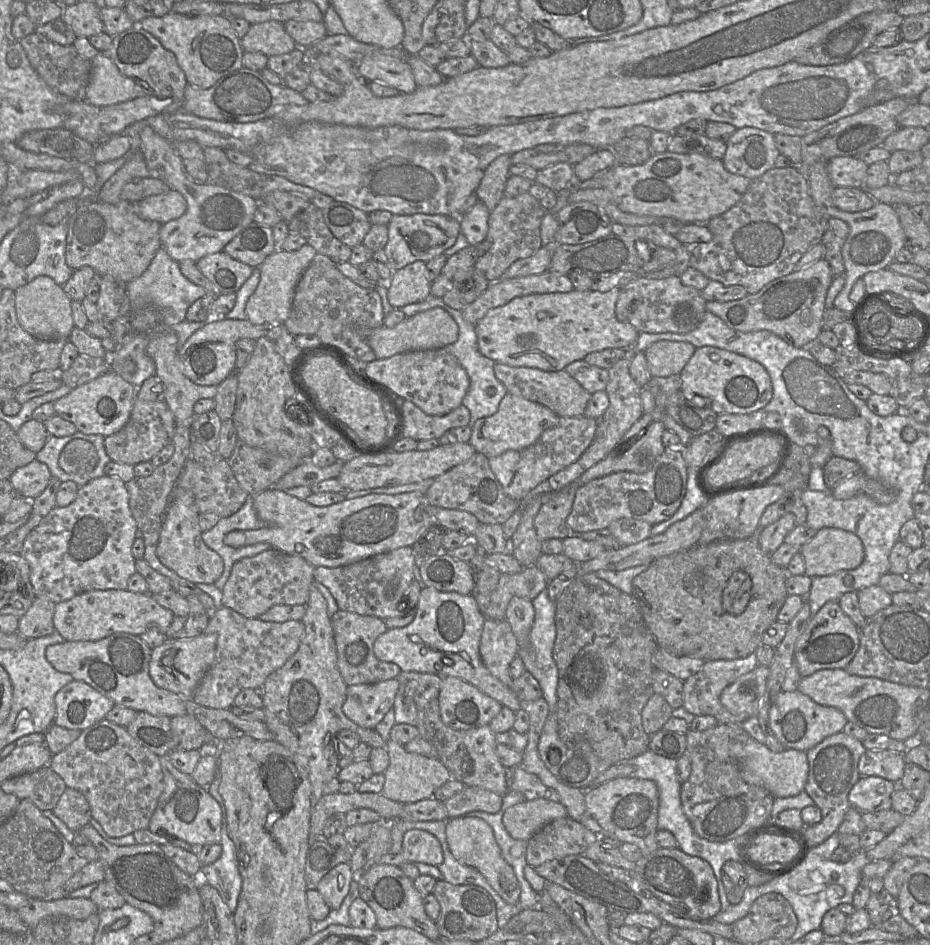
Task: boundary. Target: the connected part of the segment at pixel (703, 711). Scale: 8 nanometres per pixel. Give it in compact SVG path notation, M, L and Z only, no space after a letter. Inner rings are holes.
M755 653L744 658L707 660L702 668L683 682L683 707L695 716L711 715L719 723L741 724L747 717L731 713L720 701L723 690L759 665Z

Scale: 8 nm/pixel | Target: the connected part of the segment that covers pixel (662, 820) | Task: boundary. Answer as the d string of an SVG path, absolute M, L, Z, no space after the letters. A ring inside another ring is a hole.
M649 749L644 753L632 759L622 761L628 762L634 767L634 777L646 780L652 780L658 787L658 818L657 827L659 830L667 830L671 832L677 840L678 848L690 856L699 857L707 861L714 872L718 884L718 893L721 903L721 911L727 910L730 902L722 882L722 867L726 861L733 860L738 862L737 842L739 838L729 840L727 842L711 842L700 837L692 828L688 818L682 810L680 797L681 783L677 775L677 760L658 755Z

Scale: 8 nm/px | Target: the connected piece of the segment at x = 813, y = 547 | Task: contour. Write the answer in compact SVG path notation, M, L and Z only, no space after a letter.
M824 527L800 547L810 577L825 576L861 565L865 551L862 540L840 528Z

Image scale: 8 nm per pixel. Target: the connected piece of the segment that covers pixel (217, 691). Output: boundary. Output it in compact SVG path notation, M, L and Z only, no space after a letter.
M220 607L210 618L204 634L216 634L215 659L191 699L214 709L231 709L234 699L243 689L263 687L267 677L282 667L298 650L305 635L301 621L267 622L246 618L228 607Z

